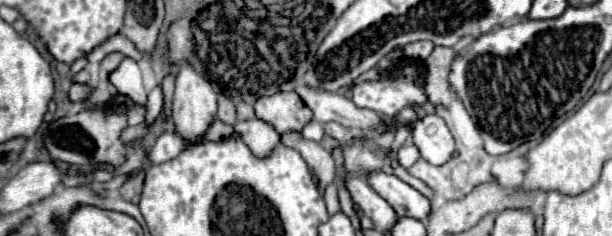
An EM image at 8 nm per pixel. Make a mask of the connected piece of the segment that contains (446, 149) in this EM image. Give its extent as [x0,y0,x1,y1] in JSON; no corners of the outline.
[412,115,454,165]

